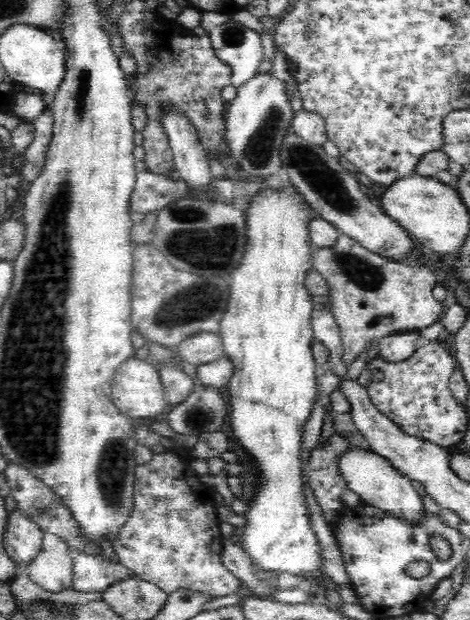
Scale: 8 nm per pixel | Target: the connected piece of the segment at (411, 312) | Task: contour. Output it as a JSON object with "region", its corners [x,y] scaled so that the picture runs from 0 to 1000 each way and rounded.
{"region":[[[730,377],[702,402],[677,402],[666,397],[660,403],[668,405],[668,435],[698,453],[702,473],[696,477],[702,489],[696,500],[706,502],[719,521],[728,547],[728,584],[736,585],[736,590],[755,584],[774,563],[785,563],[809,545],[855,537],[855,532],[887,532],[919,526],[949,500],[921,477],[921,468],[932,461],[932,455],[928,442],[915,434],[851,426],[813,411],[787,408],[774,397]]]}

